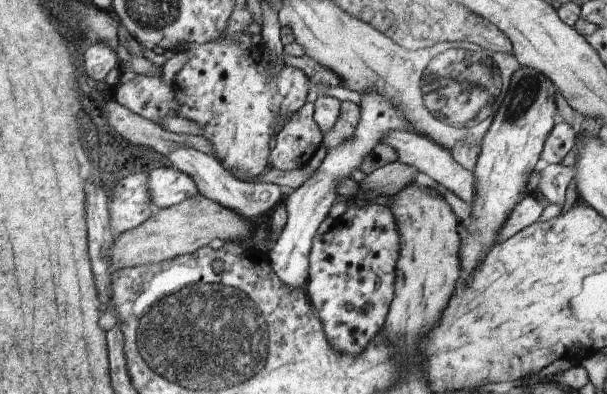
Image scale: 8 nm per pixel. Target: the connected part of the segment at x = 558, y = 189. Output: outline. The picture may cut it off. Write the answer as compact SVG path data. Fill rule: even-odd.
M550 164L537 174L537 191L554 205L563 205L570 181L576 175L576 167L564 167L562 164Z

